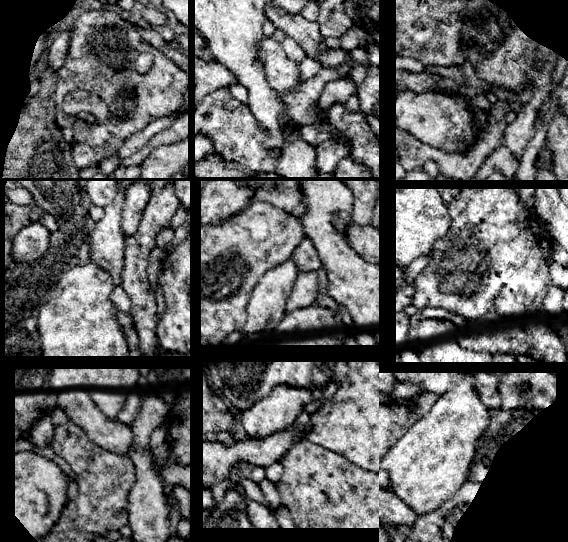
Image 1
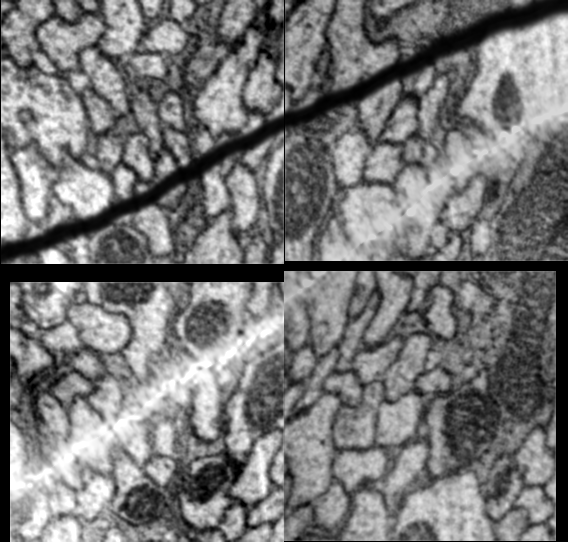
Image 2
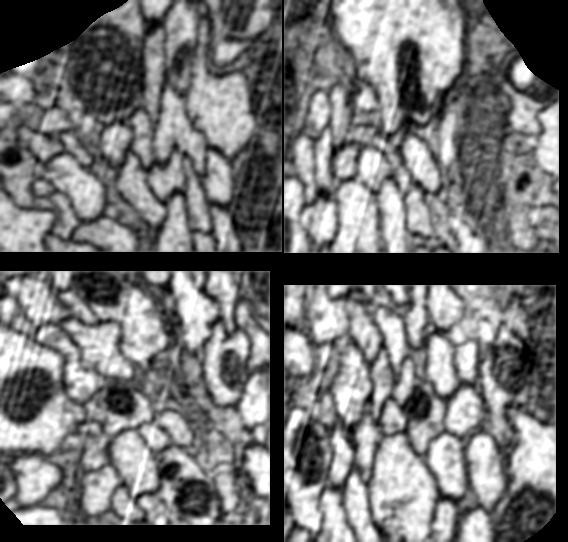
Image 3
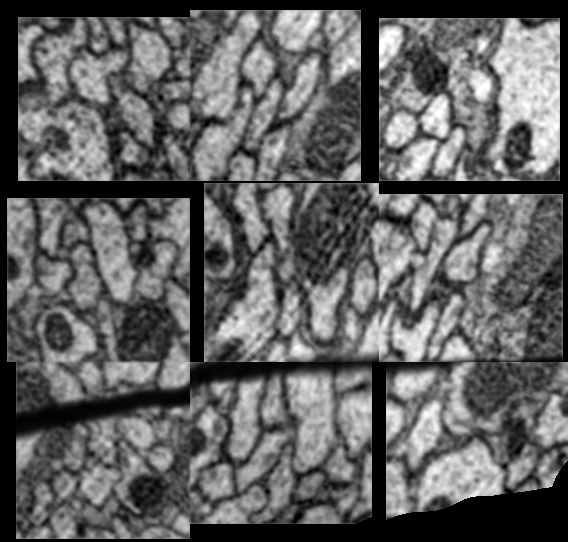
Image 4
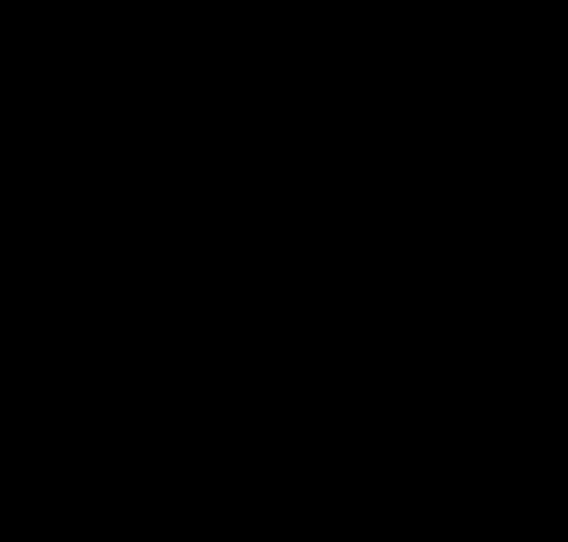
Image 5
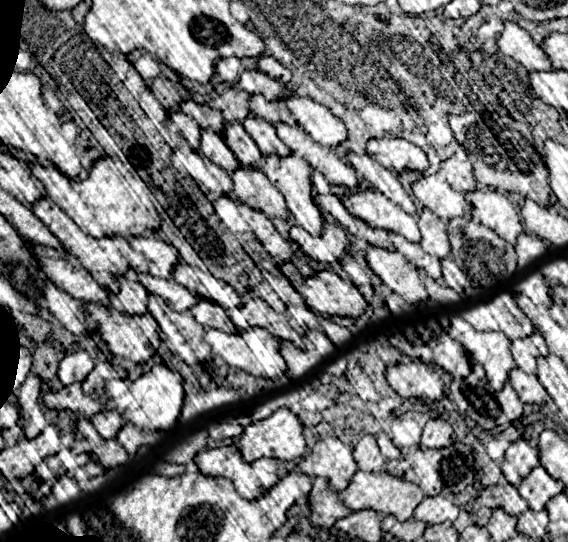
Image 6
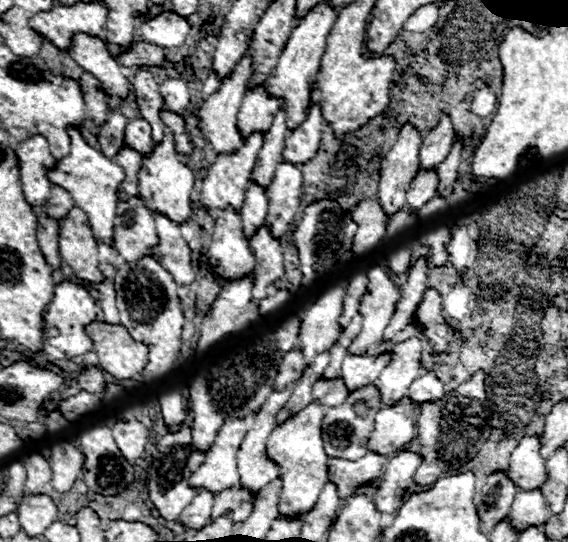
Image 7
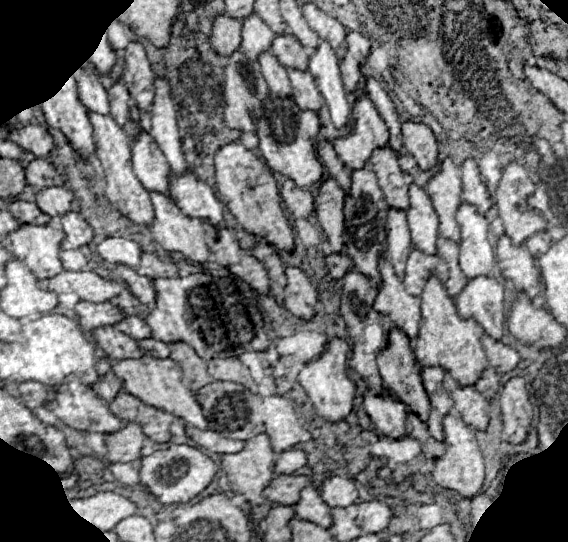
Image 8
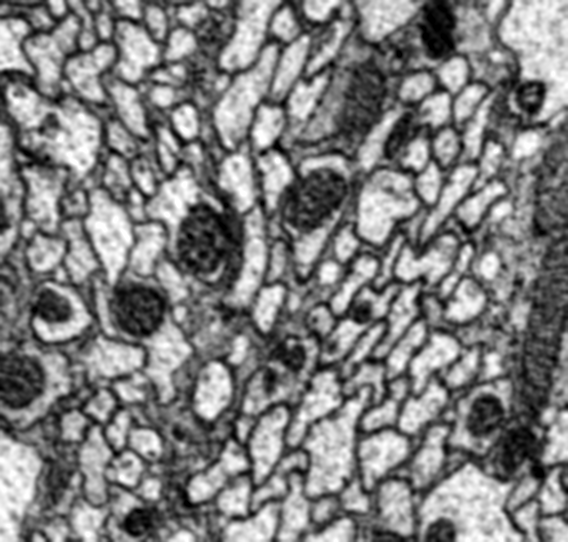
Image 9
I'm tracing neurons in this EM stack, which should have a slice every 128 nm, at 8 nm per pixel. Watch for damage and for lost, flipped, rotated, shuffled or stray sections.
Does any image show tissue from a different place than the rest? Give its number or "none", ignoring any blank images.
1

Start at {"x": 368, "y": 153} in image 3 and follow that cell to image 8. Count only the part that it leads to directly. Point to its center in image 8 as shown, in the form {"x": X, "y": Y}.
{"x": 306, "y": 94}

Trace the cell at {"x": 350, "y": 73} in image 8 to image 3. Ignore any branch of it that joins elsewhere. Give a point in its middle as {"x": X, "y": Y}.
{"x": 418, "y": 213}

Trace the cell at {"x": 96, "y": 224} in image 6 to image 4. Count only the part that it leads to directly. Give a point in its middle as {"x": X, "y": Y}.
{"x": 353, "y": 44}

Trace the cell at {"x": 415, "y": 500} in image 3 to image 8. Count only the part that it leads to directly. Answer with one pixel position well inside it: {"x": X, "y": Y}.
{"x": 446, "y": 338}

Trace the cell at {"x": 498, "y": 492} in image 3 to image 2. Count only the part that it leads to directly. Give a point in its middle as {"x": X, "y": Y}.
{"x": 411, "y": 460}

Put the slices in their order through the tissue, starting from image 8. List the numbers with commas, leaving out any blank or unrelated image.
8, 9, 4, 2, 7, 6, 3

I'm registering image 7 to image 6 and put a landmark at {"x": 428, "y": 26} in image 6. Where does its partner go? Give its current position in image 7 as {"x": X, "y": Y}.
{"x": 551, "y": 352}

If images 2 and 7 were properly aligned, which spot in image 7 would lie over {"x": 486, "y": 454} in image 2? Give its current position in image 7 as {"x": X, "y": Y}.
{"x": 485, "y": 449}

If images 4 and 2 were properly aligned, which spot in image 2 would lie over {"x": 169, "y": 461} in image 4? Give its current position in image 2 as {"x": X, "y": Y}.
{"x": 170, "y": 482}

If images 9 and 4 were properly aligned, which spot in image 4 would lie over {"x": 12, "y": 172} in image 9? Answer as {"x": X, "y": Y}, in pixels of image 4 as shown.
{"x": 20, "y": 203}

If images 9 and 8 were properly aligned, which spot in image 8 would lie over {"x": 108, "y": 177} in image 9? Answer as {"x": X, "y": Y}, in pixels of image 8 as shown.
{"x": 98, "y": 343}

